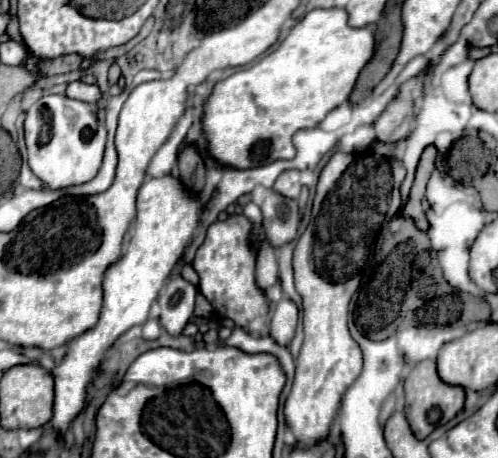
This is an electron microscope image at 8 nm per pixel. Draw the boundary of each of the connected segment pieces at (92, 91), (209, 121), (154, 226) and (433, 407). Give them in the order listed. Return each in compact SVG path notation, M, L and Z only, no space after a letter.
M75 81L75 83L69 83L67 97L79 99L79 101L85 101L85 103L97 103L103 97L103 93L101 93L99 85L87 85L83 81Z
M313 9L309 11L281 41L281 45L263 57L259 63L239 69L227 79L219 81L203 105L201 125L207 139L207 153L223 167L251 169L271 161L295 157L291 137L299 129L313 129L325 115L347 101L359 71L373 57L375 39L369 29L351 29L343 9Z
M165 175L161 179L149 179L141 185L137 195L137 215L133 225L133 237L127 251L107 267L103 275L103 307L95 327L73 337L67 343L67 351L61 361L53 367L51 375L55 379L55 399L51 427L65 435L73 419L83 413L87 403L89 383L95 377L103 355L111 345L133 325L143 325L149 317L149 307L157 299L163 283L167 281L171 269L181 259L185 247L191 243L193 233L201 221L199 199L189 197L181 187L179 179Z
M421 361L405 381L405 403L405 415L411 431L417 439L425 439L437 425L445 425L463 409L465 391L459 385L447 385L445 381L441 381L435 369L435 361Z

